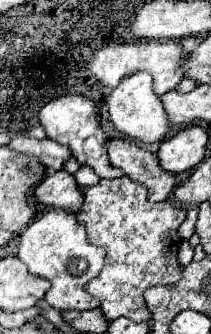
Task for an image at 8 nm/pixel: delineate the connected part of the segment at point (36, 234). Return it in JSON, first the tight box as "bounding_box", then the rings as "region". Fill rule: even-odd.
{"bounding_box":[18,209,104,311],"region":[[[52,209],[34,221],[22,235],[18,257],[28,265],[32,275],[44,277],[52,283],[50,291],[46,293],[46,303],[58,311],[88,311],[100,305],[90,293],[84,291],[84,285],[100,273],[104,265],[104,251],[86,241],[84,225],[76,221],[74,213],[66,213],[64,209]]]}

